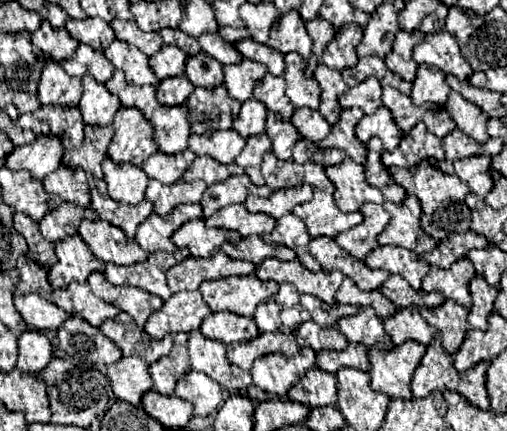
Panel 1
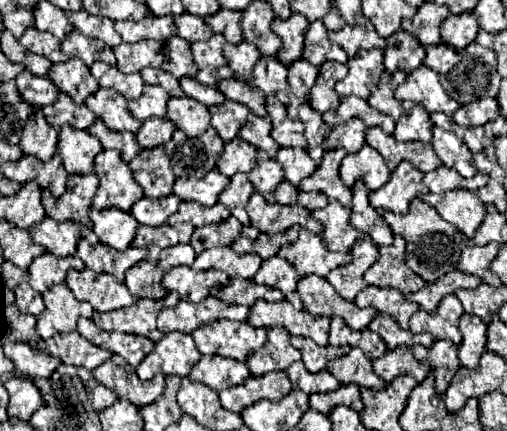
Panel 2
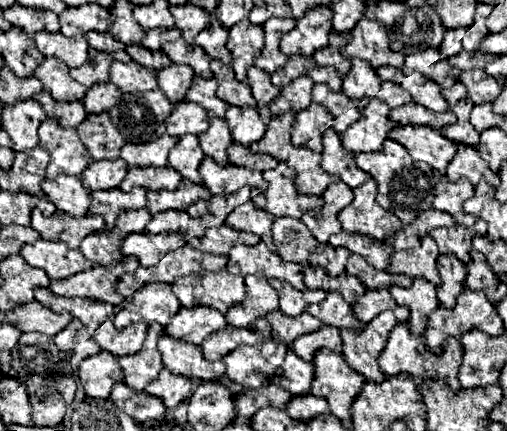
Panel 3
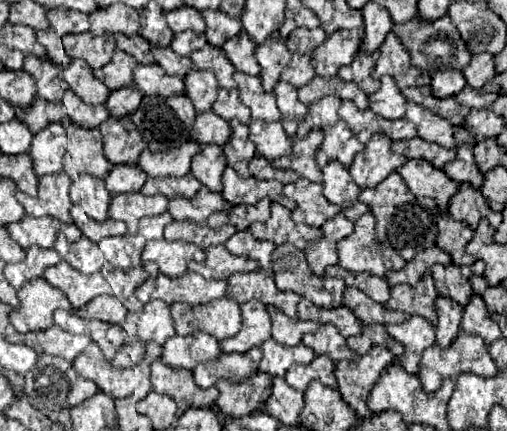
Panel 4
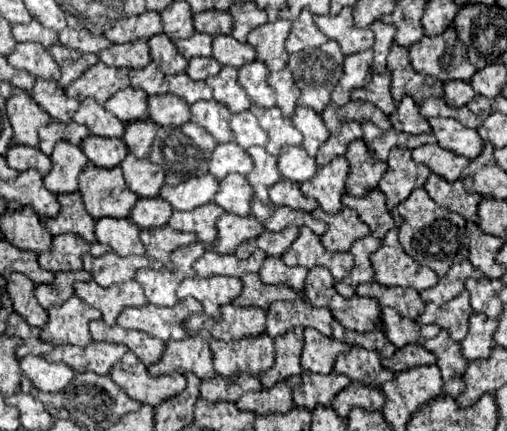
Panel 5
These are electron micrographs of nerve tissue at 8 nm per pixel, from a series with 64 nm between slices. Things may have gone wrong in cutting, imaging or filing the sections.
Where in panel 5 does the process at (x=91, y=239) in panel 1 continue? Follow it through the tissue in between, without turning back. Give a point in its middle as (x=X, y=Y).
(x=111, y=301)

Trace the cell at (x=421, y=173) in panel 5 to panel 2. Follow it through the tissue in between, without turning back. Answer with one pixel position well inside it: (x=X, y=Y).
(x=407, y=182)

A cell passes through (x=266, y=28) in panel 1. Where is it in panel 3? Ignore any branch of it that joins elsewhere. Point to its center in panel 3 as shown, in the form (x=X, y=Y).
(x=190, y=20)

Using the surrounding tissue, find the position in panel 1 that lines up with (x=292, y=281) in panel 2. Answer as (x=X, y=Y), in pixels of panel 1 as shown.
(x=306, y=243)

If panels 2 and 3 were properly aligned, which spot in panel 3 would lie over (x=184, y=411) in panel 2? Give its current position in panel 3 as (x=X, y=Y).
(x=162, y=358)

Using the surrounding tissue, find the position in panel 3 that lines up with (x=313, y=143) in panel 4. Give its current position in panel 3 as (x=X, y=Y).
(x=291, y=131)

